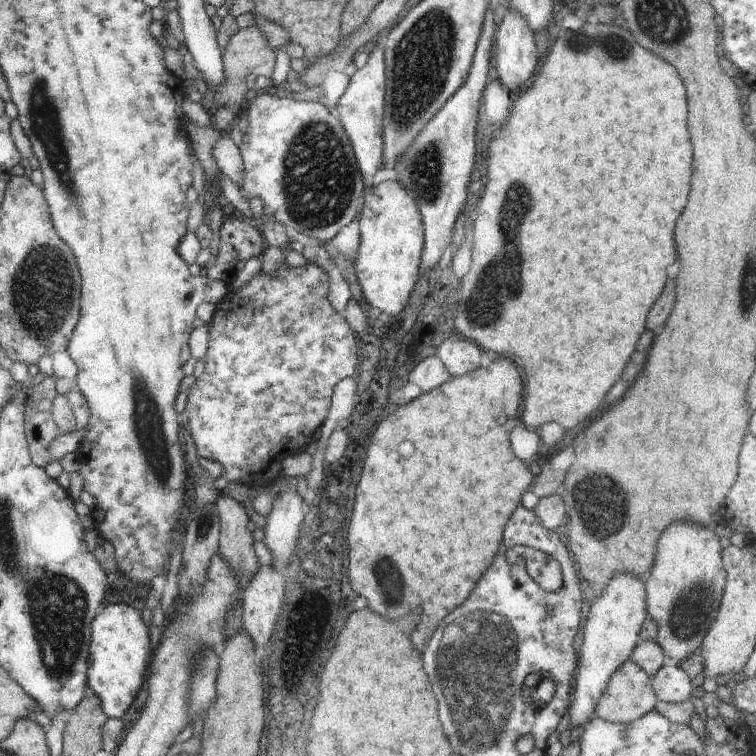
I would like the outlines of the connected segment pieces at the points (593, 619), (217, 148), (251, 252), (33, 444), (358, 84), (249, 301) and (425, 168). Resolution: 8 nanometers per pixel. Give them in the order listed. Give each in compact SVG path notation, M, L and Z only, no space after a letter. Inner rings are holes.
M614 574L604 592L596 593L590 605L590 613L584 624L584 644L580 648L574 676L574 699L568 708L569 727L576 735L595 715L598 700L606 692L610 676L626 660L630 660L634 648L642 642L639 634L647 615L643 580L632 574Z
M222 133L222 138L214 144L214 160L220 168L220 174L230 178L239 189L242 189L240 182L244 180L246 172L239 149L228 133Z
M239 215L225 218L220 228L218 254L212 256L203 274L222 284L232 284L246 262L252 257L261 259L268 247L261 232L243 222Z
M55 377L45 378L40 384L29 387L27 396L25 428L29 454L36 466L44 468L51 462L48 444L60 435L51 412L53 400L57 396Z
M382 38L376 48L370 52L368 62L363 68L350 78L350 84L346 92L341 96L336 106L336 118L346 136L352 144L353 152L356 154L356 162L364 180L364 186L373 188L373 178L376 172L382 169L382 156L384 156L384 138L382 138L385 100L385 58L383 56Z
M286 261L276 272L266 274L261 271L252 280L248 280L240 290L236 292L229 291L220 302L216 303L216 312L210 323L210 340L206 357L203 359L204 372L199 378L196 378L194 385L188 391L188 404L186 404L185 412L188 414L188 426L190 426L190 434L194 440L194 446L198 451L198 457L212 462L222 464L224 474L212 483L212 487L219 491L224 490L229 483L238 482L238 484L247 485L249 488L267 488L273 485L278 474L282 473L283 461L293 455L298 455L306 450L311 450L316 440L314 434L324 418L328 416L328 408L330 408L330 396L334 386L346 378L356 374L356 358L358 358L358 337L353 329L346 323L341 314L338 314L330 300L328 300L328 284L329 274L322 270L318 264L307 262L307 265L293 268L288 266Z
M488 8L484 16L484 26L480 32L480 40L476 46L474 60L464 84L448 98L446 106L430 118L430 122L418 132L412 144L398 156L394 164L397 172L396 182L410 192L414 198L418 212L422 216L424 230L424 250L420 264L420 275L428 274L430 270L438 270L442 255L451 246L453 231L459 216L469 201L467 188L471 182L472 170L475 165L477 118L482 104L483 94L490 72L490 58L494 54L496 26L495 12Z

